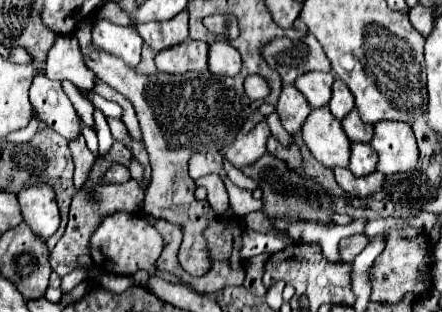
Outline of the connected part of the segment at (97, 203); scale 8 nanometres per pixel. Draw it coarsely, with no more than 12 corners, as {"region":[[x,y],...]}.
{"region":[[135,179],[75,193],[69,223],[49,253],[65,277],[91,265],[89,239],[103,217],[141,211]]}

